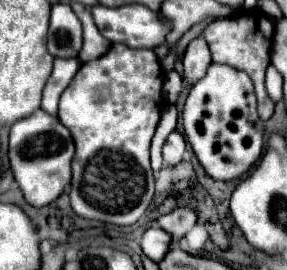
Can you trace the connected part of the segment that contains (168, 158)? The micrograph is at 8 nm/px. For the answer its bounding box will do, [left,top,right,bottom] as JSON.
[164,132,186,166]

